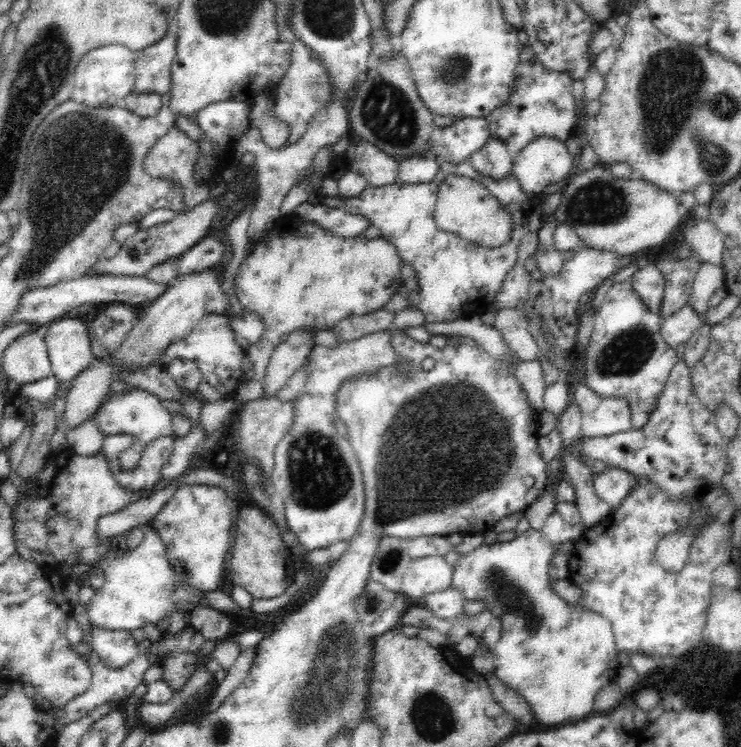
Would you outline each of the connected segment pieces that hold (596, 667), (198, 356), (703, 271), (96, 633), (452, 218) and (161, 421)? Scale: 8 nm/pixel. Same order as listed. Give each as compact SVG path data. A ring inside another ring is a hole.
M529 528L510 542L483 543L472 552L460 554L458 562L452 566L451 586L467 601L484 601L493 616L502 621L500 640L490 650L494 676L525 698L538 723L560 726L580 721L594 712L595 696L602 687L614 681L620 663L611 622L593 610L570 604L552 591L550 584L553 580L548 569L554 555L553 544L541 530Z
M222 314L205 315L185 339L172 343L161 354L159 364L165 368L174 358L194 361L201 373L201 381L208 383L222 396L235 392L244 382L242 363L245 350L235 341L235 332L229 326L229 318Z
M703 263L694 278L688 305L692 305L698 315L704 315L709 310L710 297L724 287L725 281L721 266Z
M90 624L89 644L104 664L114 669L132 662L138 654L138 642L131 631L113 631Z
M448 175L440 184L434 220L440 230L451 232L463 240L484 247L504 245L512 234L512 217L490 191L478 181L458 175Z
M137 388L131 389L126 394L117 394L114 398L104 401L97 410L94 419L104 436L129 434L135 437L133 443L119 457L121 467L126 470L132 469L138 464L143 448L151 440L160 436L173 436L172 413L163 408L156 395Z

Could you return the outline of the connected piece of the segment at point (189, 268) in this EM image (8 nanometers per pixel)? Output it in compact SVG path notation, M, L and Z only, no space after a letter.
M204 237L178 258L177 276L186 276L192 272L200 274L214 268L222 260L224 250L225 246L218 238Z

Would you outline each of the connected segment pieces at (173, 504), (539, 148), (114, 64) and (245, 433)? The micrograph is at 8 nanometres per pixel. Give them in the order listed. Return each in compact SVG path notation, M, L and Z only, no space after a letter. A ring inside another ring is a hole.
M186 484L161 508L152 525L166 545L170 566L186 584L200 591L215 591L233 541L232 506L228 494L216 485Z
M554 137L532 139L514 158L513 174L522 187L522 193L538 199L548 185L564 183L574 172L576 160L567 149L567 145Z
M110 44L106 48L96 48L83 56L75 70L76 88L72 100L88 106L113 106L117 98L125 98L133 92L136 80L135 60L139 52L130 51L122 44Z
M276 396L254 399L244 403L244 407L239 413L238 448L240 448L240 452L244 454L246 460L250 460L257 465L261 477L263 475L266 479L270 479L275 465L276 445L290 430L294 422L294 403L293 401L281 401Z

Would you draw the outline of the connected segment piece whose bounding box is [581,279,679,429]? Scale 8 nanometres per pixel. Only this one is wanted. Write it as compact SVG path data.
M630 279L615 283L594 314L593 331L583 353L581 369L586 387L598 396L626 399L634 429L648 422L670 370L679 361L674 348L662 338L663 321L662 314L651 312L645 306Z

